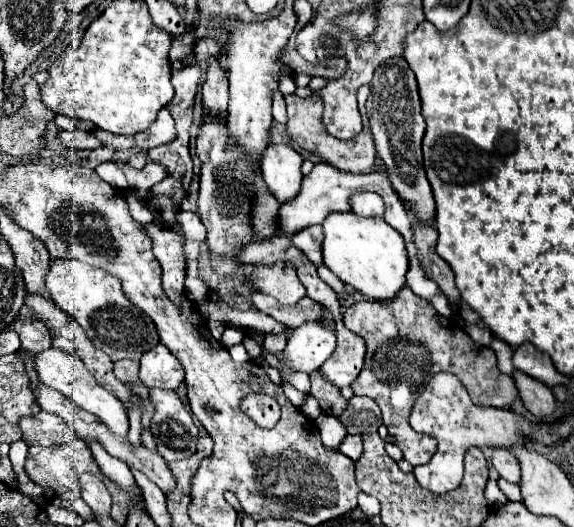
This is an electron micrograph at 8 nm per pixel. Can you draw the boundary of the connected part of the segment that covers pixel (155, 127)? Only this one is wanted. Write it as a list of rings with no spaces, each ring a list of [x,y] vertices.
[[[161,108],[157,114],[157,120],[143,132],[135,134],[135,146],[139,150],[147,150],[153,148],[157,144],[169,142],[175,138],[175,126],[173,126],[173,118],[169,114],[167,108]]]

